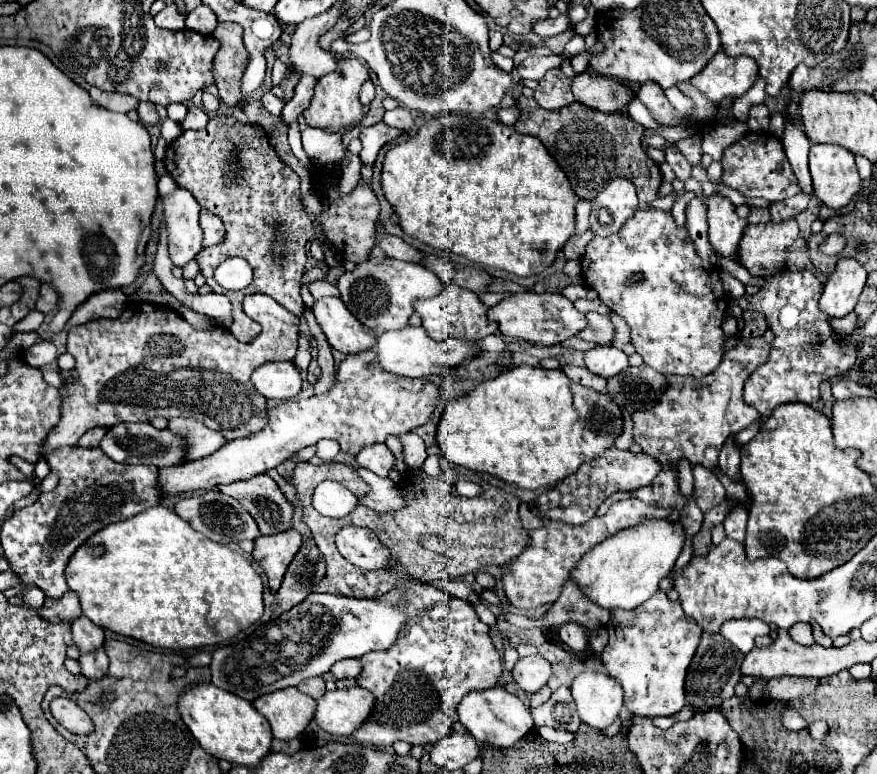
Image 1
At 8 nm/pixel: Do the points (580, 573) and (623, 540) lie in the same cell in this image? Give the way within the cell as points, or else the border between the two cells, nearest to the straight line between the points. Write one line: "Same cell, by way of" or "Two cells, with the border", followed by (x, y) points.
Same cell, by way of (584, 564)

